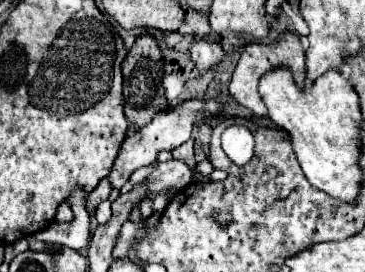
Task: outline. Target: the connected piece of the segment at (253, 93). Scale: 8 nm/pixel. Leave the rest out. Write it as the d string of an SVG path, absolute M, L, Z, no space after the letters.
M282 34L280 40L272 46L266 46L266 44L248 44L242 54L240 54L240 60L238 60L238 66L232 74L232 80L230 80L230 94L234 96L234 100L242 106L246 106L248 110L252 110L256 116L260 118L266 118L268 116L268 110L266 110L266 104L262 102L262 96L258 92L258 80L262 78L262 74L278 68L278 66L286 66L292 74L294 74L294 82L298 88L304 88L304 78L306 78L306 60L304 60L304 50L302 50L302 44L300 44L300 38L296 34Z

